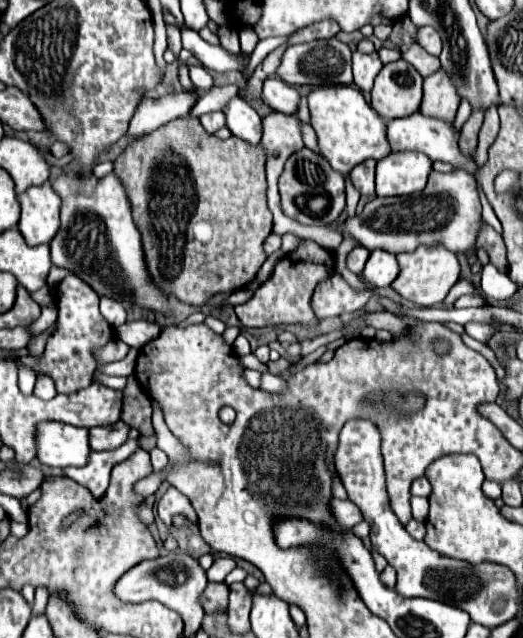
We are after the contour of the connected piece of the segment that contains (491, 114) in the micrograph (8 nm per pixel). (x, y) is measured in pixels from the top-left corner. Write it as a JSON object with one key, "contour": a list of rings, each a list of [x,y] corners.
{"contour":[[[497,106],[490,107],[485,112],[484,122],[478,134],[478,146],[475,162],[482,167],[488,159],[488,148],[497,137],[500,127],[500,119]]]}

